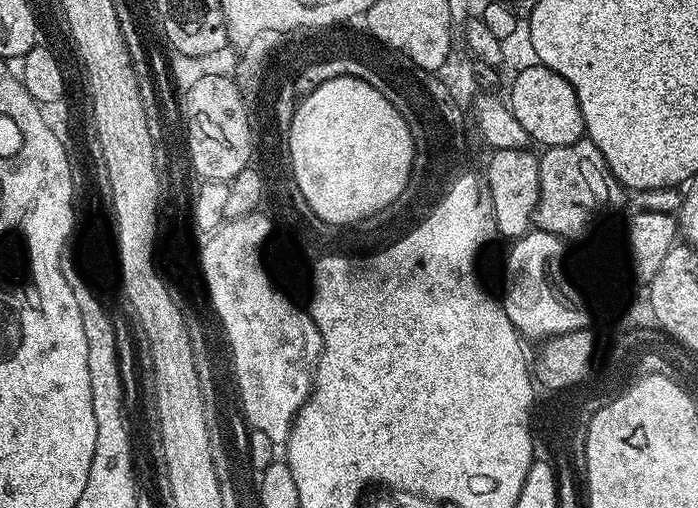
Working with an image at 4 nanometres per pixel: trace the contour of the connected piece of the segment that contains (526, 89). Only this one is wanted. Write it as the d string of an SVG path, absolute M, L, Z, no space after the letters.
M538 62L526 70L515 73L511 80L510 109L514 118L522 124L522 129L526 130L526 134L533 141L537 140L544 148L557 148L578 142L585 135L582 110L566 78Z

